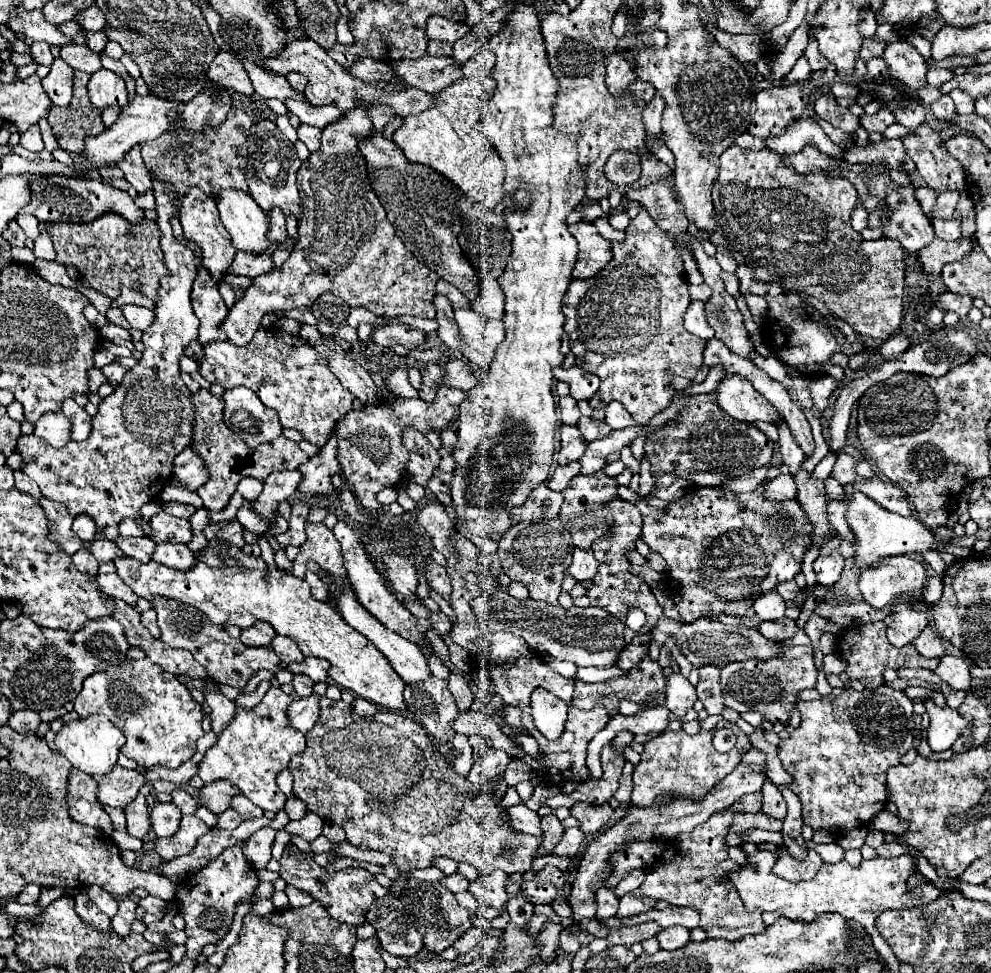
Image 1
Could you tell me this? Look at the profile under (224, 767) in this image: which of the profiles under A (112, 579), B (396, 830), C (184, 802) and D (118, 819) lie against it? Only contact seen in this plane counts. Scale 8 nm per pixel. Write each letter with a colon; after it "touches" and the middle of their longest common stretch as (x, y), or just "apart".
A: apart
B: touches (299, 752)
C: apart
D: apart

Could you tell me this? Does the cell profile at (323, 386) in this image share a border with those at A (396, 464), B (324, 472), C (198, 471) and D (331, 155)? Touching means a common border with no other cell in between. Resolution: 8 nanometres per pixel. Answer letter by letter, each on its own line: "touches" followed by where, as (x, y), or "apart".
A: touches (340, 418)
B: touches (327, 442)
C: apart
D: touches (246, 343)

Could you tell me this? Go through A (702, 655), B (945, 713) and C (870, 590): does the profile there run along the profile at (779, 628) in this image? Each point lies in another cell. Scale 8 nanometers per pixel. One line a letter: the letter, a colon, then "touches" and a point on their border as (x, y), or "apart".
A: touches (769, 639)
B: apart
C: apart

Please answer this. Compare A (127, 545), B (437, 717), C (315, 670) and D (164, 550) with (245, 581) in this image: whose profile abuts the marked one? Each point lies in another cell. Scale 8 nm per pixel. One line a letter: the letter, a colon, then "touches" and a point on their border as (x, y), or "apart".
A: touches (138, 560)
B: touches (403, 697)
C: touches (323, 659)
D: touches (170, 566)

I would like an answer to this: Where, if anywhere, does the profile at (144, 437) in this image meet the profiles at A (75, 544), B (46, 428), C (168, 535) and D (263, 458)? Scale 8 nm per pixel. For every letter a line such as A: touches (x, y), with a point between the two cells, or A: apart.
A: touches (61, 503)
B: touches (48, 443)
C: touches (150, 527)
D: touches (192, 419)

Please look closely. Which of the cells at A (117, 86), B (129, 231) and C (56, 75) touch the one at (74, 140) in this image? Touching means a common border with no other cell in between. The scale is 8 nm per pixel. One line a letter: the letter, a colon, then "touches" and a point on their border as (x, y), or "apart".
A: touches (88, 94)
B: apart
C: touches (72, 95)

